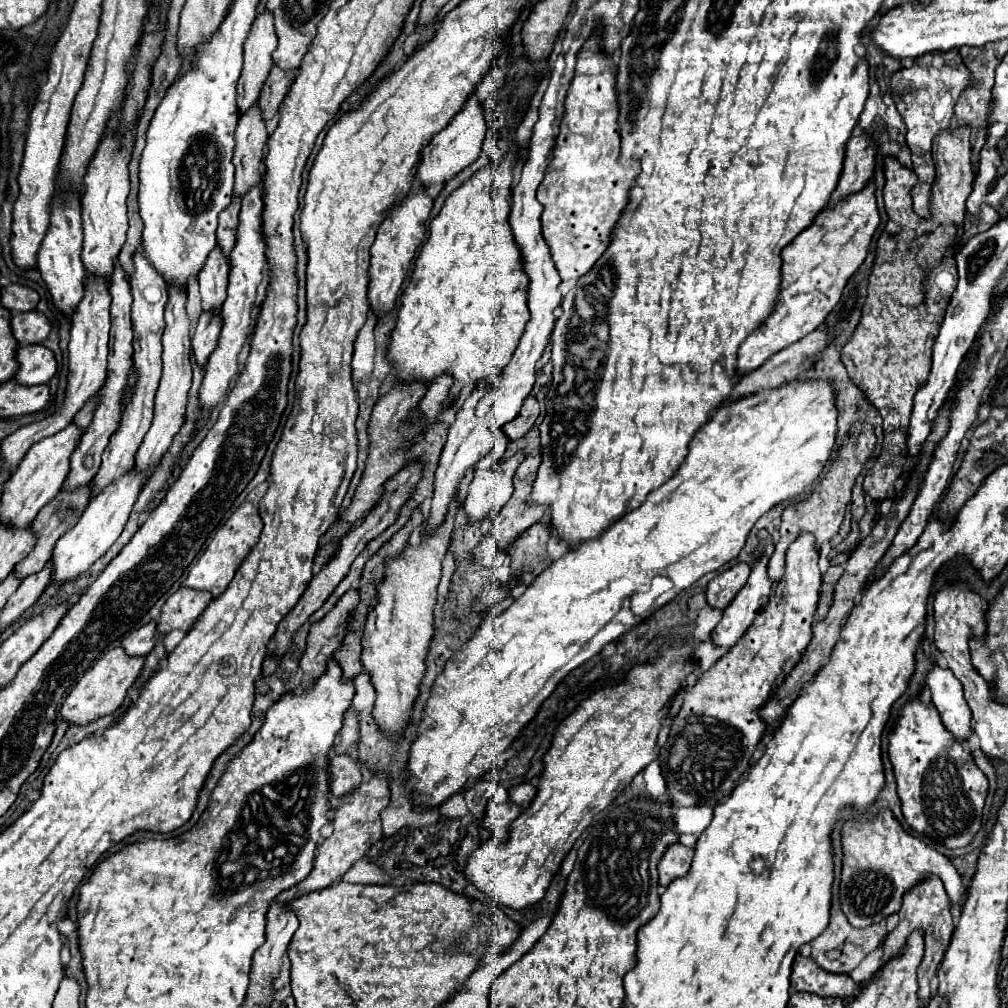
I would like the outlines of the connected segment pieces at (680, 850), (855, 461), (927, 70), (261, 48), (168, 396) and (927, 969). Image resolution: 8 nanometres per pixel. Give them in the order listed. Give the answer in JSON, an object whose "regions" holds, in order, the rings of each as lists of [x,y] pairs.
{"regions":[[[[673,844],[659,862],[659,884],[669,886],[675,878],[685,876],[691,868],[693,850],[683,844]]],[[[853,422],[851,428],[849,428],[849,442],[847,444],[841,444],[835,460],[831,462],[829,470],[825,472],[823,480],[817,484],[817,488],[811,490],[809,496],[805,496],[803,500],[799,502],[793,502],[789,504],[783,514],[781,514],[781,540],[775,544],[775,552],[773,556],[769,558],[769,576],[773,582],[779,580],[779,576],[783,576],[783,562],[785,562],[785,552],[789,548],[789,544],[799,536],[799,532],[807,530],[811,534],[815,534],[817,538],[817,548],[831,540],[837,532],[839,532],[839,526],[843,522],[843,514],[845,514],[845,508],[851,500],[851,488],[855,484],[855,478],[859,476],[863,464],[867,462],[867,458],[871,456],[875,448],[875,434],[873,434],[873,426],[867,424],[867,422]]],[[[957,50],[949,52],[927,52],[909,68],[901,68],[891,76],[891,94],[897,104],[897,110],[907,126],[907,146],[911,148],[913,170],[917,174],[917,184],[911,190],[913,208],[919,216],[929,216],[929,200],[931,200],[931,184],[935,180],[935,166],[931,158],[931,142],[939,130],[951,126],[953,106],[959,100],[961,90],[967,88],[967,68],[963,68],[963,60],[959,60]]],[[[265,10],[255,18],[243,44],[243,70],[237,82],[237,114],[243,116],[259,98],[261,86],[271,70],[271,52],[275,50],[275,28]]],[[[169,292],[169,302],[165,308],[165,334],[163,334],[163,376],[159,382],[159,390],[155,396],[155,416],[149,432],[143,438],[143,444],[135,456],[135,464],[141,472],[151,474],[155,470],[155,464],[159,464],[163,452],[169,448],[173,436],[179,432],[183,414],[185,414],[185,400],[187,392],[191,388],[191,360],[189,360],[189,350],[191,350],[191,338],[189,338],[189,318],[185,310],[187,296],[175,296],[175,292]]],[[[927,876],[927,880],[919,882],[917,886],[913,886],[903,896],[903,906],[897,912],[899,914],[899,924],[893,932],[887,934],[887,938],[883,942],[883,950],[885,950],[883,964],[885,964],[887,960],[891,960],[899,952],[899,948],[905,946],[905,940],[913,930],[923,930],[925,932],[925,956],[923,956],[923,962],[919,966],[919,998],[921,998],[923,1004],[925,1004],[925,1000],[931,998],[931,980],[937,974],[937,968],[939,968],[939,964],[945,956],[945,950],[947,950],[951,934],[953,934],[953,920],[951,920],[949,906],[951,906],[951,902],[949,902],[949,896],[943,888],[943,882],[937,876]]]]}

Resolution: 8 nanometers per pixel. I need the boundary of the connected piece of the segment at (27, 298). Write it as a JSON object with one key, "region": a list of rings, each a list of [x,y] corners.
{"region":[[[9,284],[1,288],[1,306],[9,308],[11,312],[35,310],[37,302],[39,302],[39,296],[31,288],[25,288],[19,284]]]}

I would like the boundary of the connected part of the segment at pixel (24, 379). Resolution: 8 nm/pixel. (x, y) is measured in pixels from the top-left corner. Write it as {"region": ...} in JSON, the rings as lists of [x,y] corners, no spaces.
{"region":[[[41,344],[21,346],[15,354],[15,360],[19,362],[19,368],[13,380],[25,386],[47,384],[57,372],[57,362],[53,358],[53,352]]]}

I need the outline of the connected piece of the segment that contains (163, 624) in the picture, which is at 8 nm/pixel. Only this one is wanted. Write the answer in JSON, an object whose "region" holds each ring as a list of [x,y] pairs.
{"region":[[[179,588],[175,594],[169,596],[169,600],[161,608],[161,620],[157,626],[159,634],[169,634],[175,628],[191,628],[211,600],[211,592]]]}

